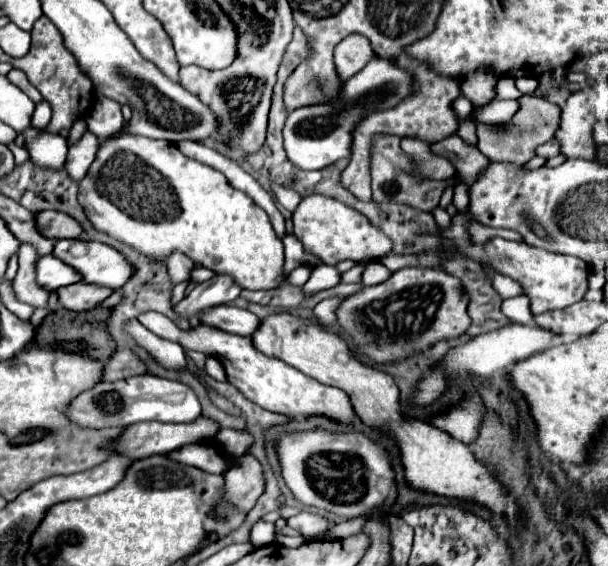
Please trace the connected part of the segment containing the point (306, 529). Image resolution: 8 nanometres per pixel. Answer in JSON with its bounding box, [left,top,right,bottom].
[287,512,329,538]

